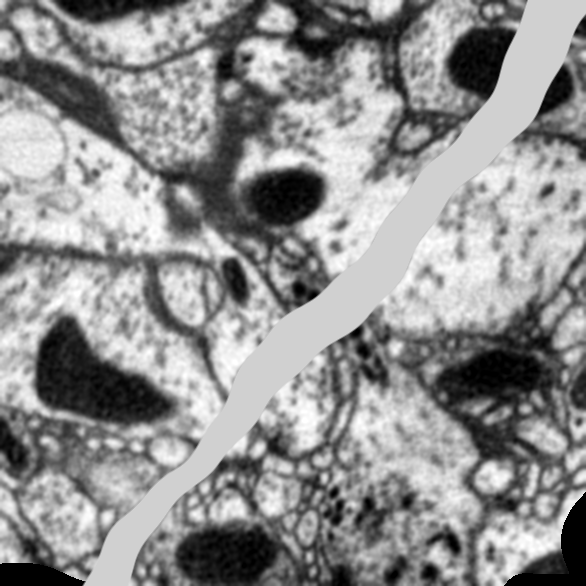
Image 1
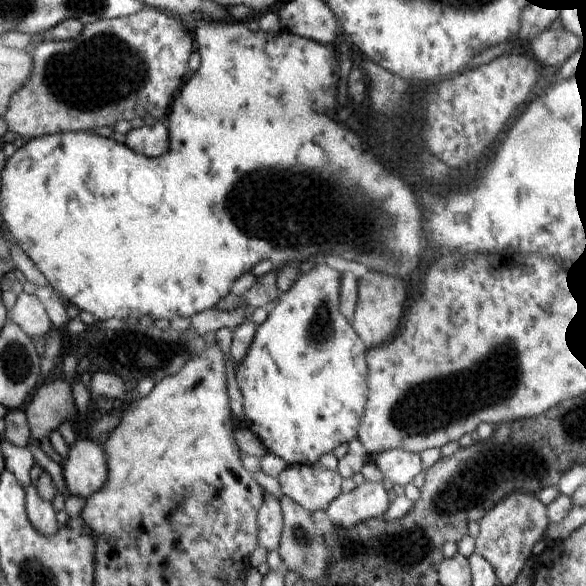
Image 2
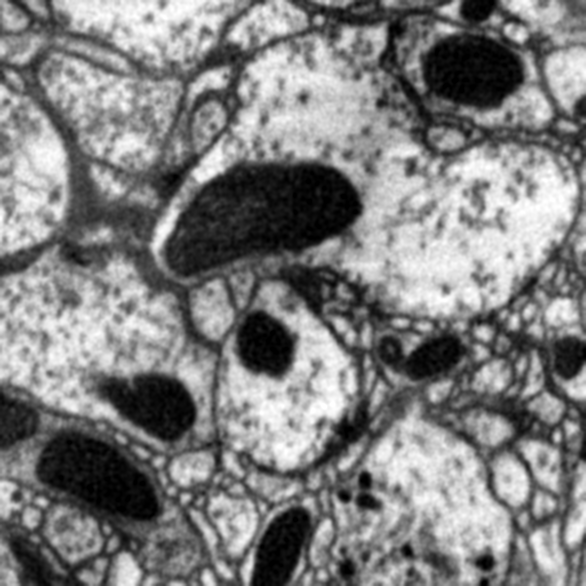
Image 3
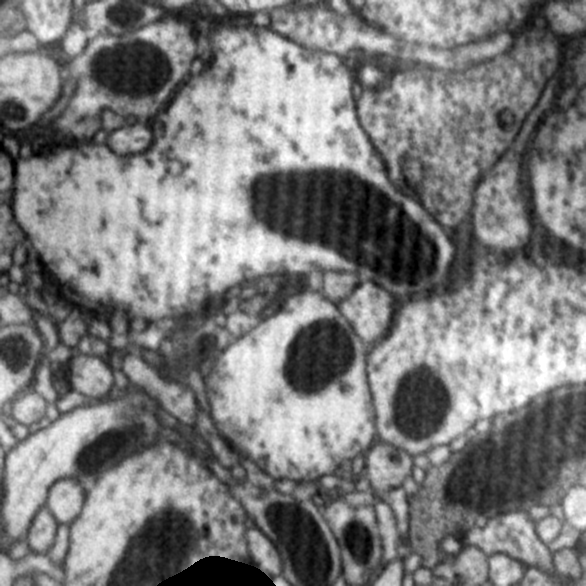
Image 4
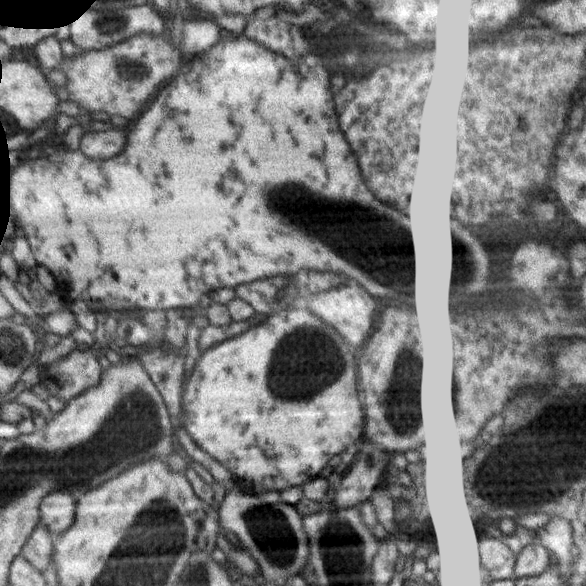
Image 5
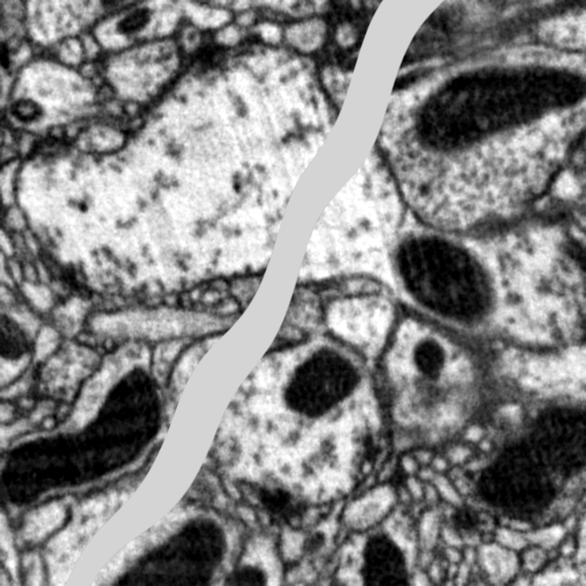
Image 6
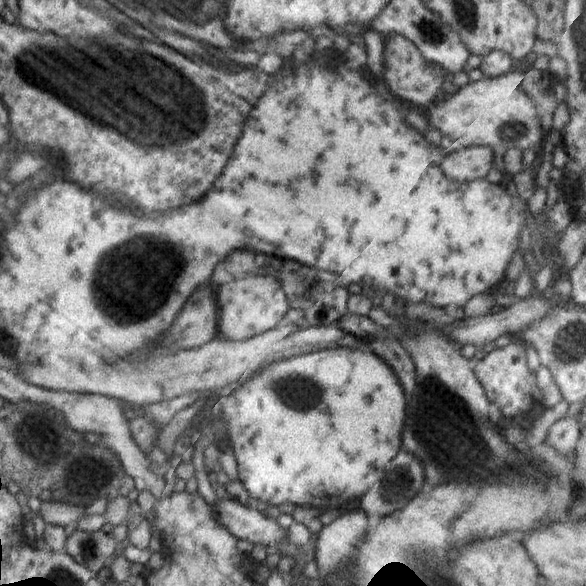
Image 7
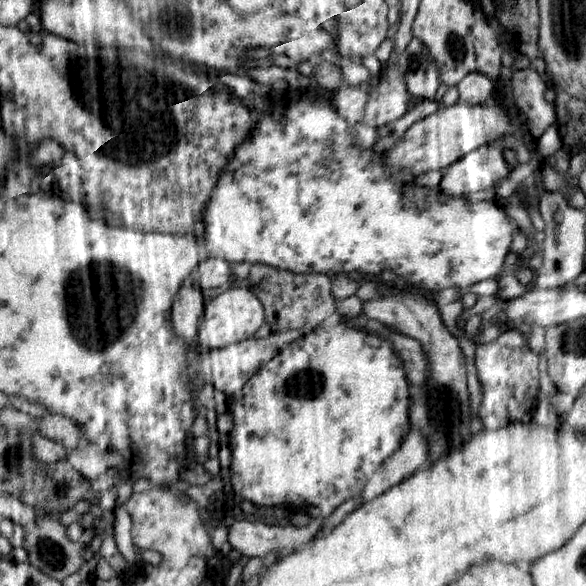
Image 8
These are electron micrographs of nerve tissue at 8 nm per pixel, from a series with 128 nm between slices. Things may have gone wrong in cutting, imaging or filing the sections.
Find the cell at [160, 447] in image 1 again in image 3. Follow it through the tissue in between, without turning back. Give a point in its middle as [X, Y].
[188, 470]

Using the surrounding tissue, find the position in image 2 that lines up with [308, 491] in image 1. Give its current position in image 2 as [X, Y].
[277, 483]

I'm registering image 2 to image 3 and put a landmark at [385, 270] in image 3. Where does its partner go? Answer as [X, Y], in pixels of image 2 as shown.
[200, 270]

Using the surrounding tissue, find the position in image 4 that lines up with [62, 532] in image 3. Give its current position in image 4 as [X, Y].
[523, 532]

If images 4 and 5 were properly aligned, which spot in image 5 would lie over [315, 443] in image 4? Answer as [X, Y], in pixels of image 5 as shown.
[298, 443]

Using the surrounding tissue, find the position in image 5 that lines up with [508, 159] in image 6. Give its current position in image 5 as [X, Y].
[509, 150]

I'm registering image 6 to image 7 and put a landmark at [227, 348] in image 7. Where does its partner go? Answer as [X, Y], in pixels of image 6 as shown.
[376, 362]

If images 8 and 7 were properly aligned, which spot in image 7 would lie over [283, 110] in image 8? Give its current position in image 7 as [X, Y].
[297, 95]

